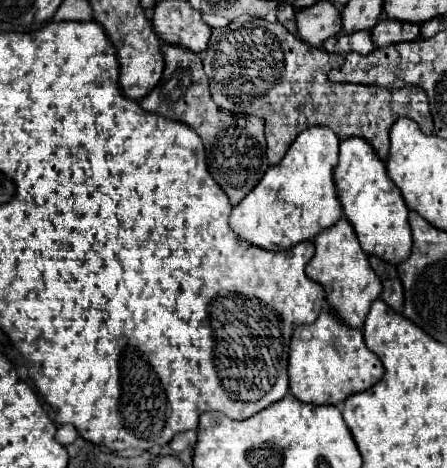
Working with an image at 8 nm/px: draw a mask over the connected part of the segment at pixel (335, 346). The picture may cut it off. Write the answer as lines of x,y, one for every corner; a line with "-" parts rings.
325,303
311,325
295,327
289,347
289,391
303,403
337,405
351,393
369,389
383,377
381,359
367,349
361,329
349,327

